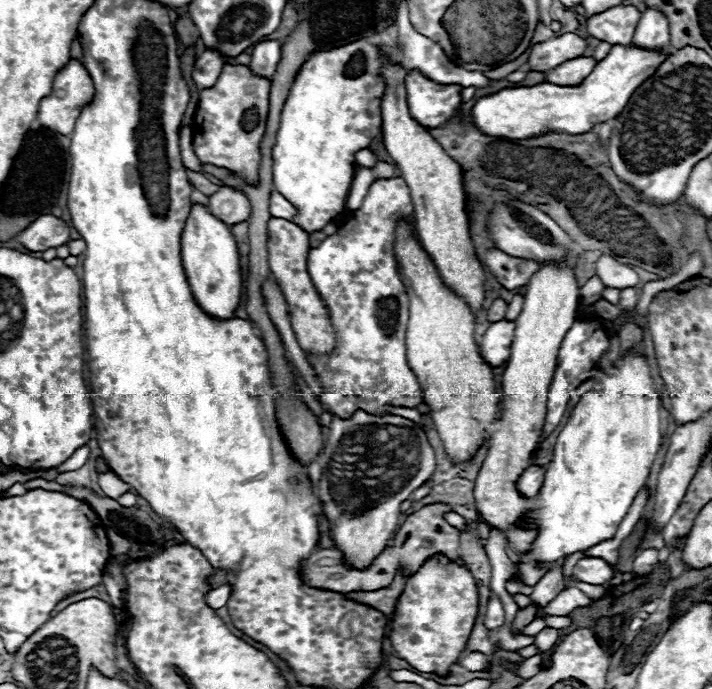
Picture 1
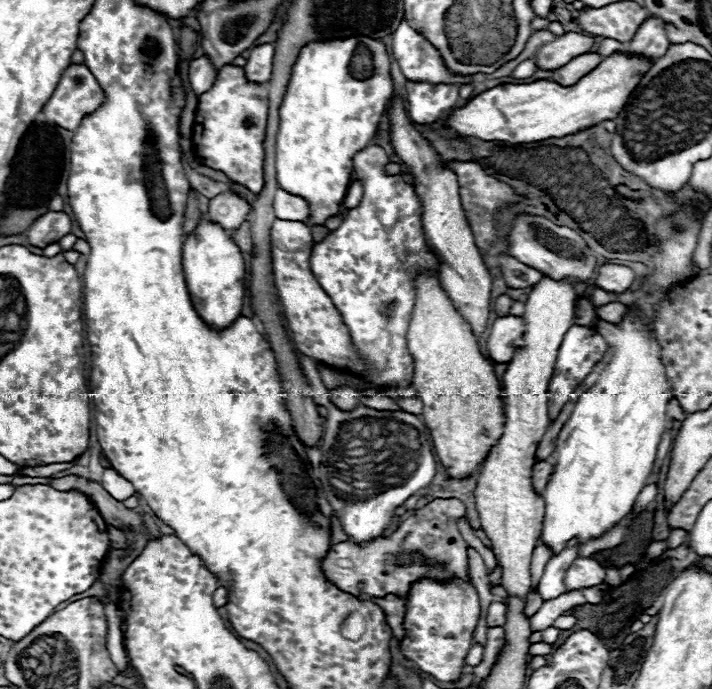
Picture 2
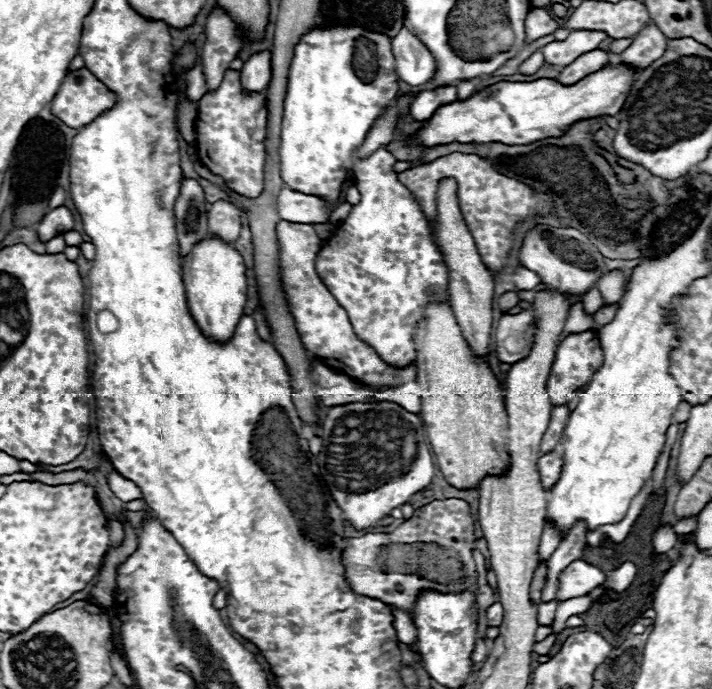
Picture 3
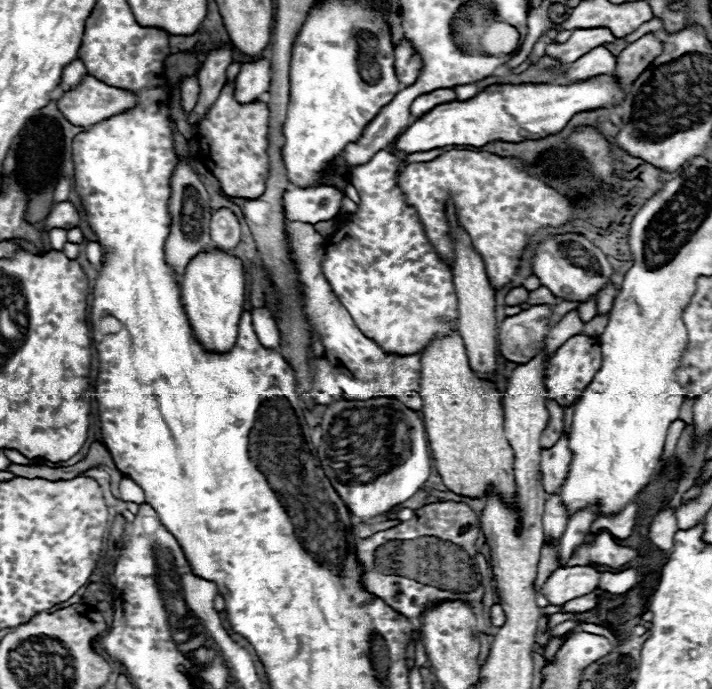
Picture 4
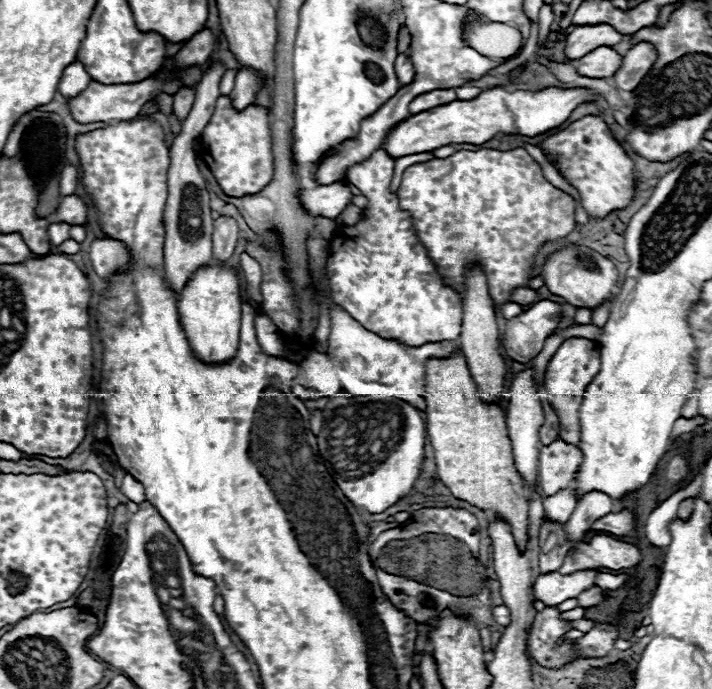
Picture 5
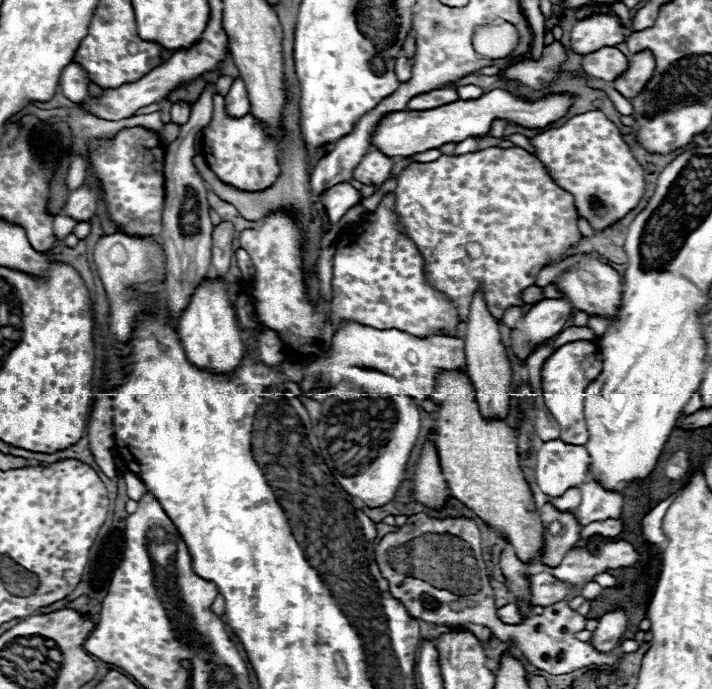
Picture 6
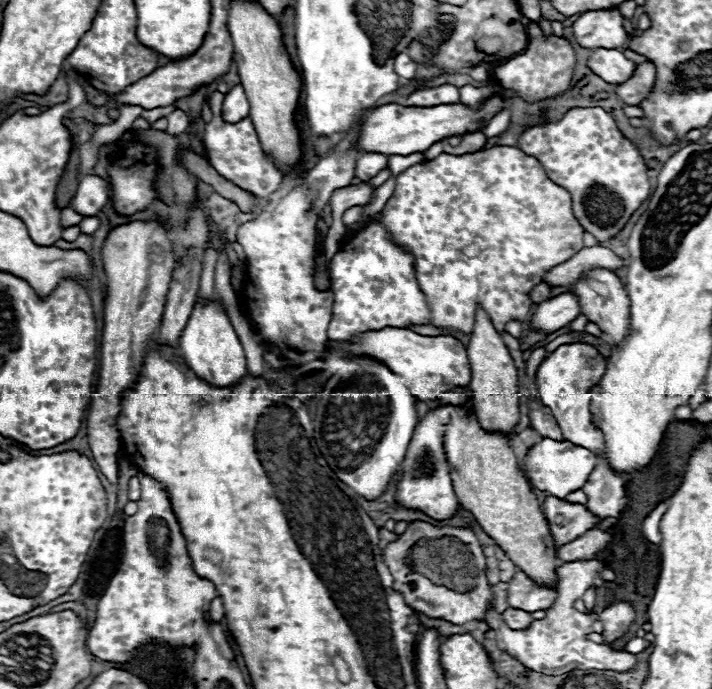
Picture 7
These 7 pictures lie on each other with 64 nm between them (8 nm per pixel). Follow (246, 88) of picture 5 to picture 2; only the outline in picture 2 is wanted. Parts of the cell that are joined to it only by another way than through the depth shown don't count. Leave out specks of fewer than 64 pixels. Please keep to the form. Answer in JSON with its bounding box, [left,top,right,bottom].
[244,44,274,84]

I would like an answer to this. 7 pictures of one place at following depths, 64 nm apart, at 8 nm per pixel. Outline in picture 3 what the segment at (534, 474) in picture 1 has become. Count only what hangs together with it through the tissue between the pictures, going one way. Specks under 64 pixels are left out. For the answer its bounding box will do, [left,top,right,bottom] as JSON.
[538,450,562,490]

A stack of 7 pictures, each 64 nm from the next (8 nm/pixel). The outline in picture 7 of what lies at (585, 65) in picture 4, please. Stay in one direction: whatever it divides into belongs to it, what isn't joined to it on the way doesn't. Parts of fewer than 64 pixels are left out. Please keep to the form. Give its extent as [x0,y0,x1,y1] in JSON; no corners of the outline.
[588,48,636,84]

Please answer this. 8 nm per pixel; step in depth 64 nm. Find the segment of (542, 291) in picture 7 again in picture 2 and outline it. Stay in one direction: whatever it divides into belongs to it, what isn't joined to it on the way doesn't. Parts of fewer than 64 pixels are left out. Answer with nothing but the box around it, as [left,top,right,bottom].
[494,294,514,316]

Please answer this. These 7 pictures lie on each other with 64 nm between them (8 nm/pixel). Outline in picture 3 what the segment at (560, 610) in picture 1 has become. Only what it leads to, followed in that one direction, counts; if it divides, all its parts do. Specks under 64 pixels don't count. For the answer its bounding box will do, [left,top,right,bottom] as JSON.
[538,600,558,626]

